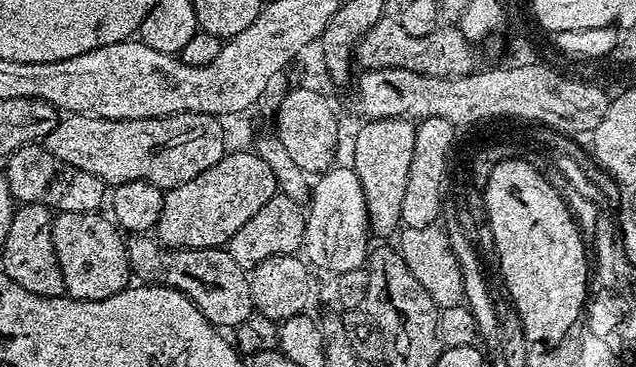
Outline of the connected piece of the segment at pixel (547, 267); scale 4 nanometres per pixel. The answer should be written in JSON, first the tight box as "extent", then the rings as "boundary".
{"extent":[484,158,586,339],"boundary":[[[508,158],[502,160],[490,173],[488,186],[485,188],[484,208],[486,211],[486,226],[492,229],[492,242],[496,245],[496,254],[500,257],[500,274],[504,277],[504,286],[507,297],[512,299],[512,305],[515,306],[518,316],[524,325],[524,336],[538,335],[539,338],[547,339],[549,336],[560,337],[564,334],[564,330],[568,330],[568,322],[576,322],[576,310],[580,310],[580,294],[584,294],[584,262],[586,261],[586,253],[583,250],[583,244],[580,238],[576,238],[576,230],[572,227],[577,225],[576,222],[568,222],[568,214],[564,214],[564,206],[560,206],[560,201],[565,195],[555,190],[546,182],[541,174],[539,174],[532,164],[521,158]]]}

